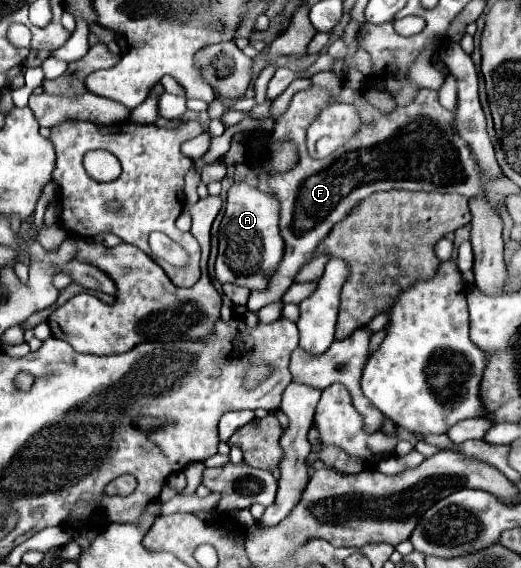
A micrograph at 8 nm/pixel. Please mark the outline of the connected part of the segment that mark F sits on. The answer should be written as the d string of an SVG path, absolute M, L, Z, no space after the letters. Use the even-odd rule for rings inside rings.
M311 85L307 91L295 93L287 111L275 119L273 139L285 141L287 137L299 147L299 163L291 171L269 175L269 187L281 203L281 233L287 249L279 269L269 281L269 289L251 291L247 309L259 311L269 303L281 301L283 293L293 285L293 277L305 263L311 261L319 243L325 235L329 235L333 225L343 221L343 217L347 217L371 193L405 189L477 197L487 189L487 179L475 165L467 143L453 133L453 113L441 107L437 91L421 89L411 105L397 107L393 113L377 111L364 98L364 94L357 97L357 93L346 93L346 90L344 93L344 86L335 98L339 103L355 103L363 125L343 149L325 159L313 159L305 151L305 131L329 101L329 93L325 89Z

